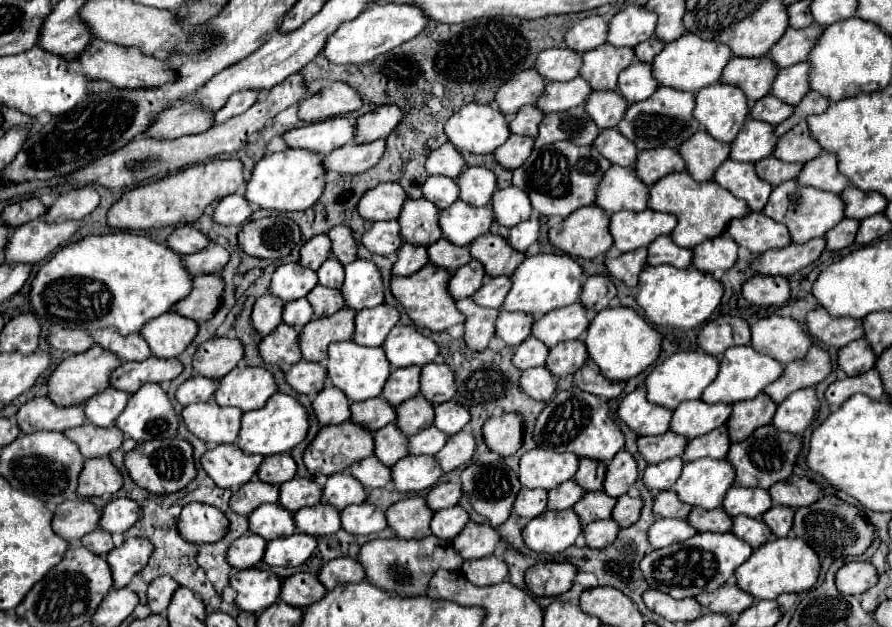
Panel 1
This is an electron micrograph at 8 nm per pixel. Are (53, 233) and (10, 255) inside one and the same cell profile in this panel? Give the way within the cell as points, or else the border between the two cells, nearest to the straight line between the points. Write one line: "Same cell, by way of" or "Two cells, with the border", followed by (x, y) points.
Same cell, by way of (37, 250)

